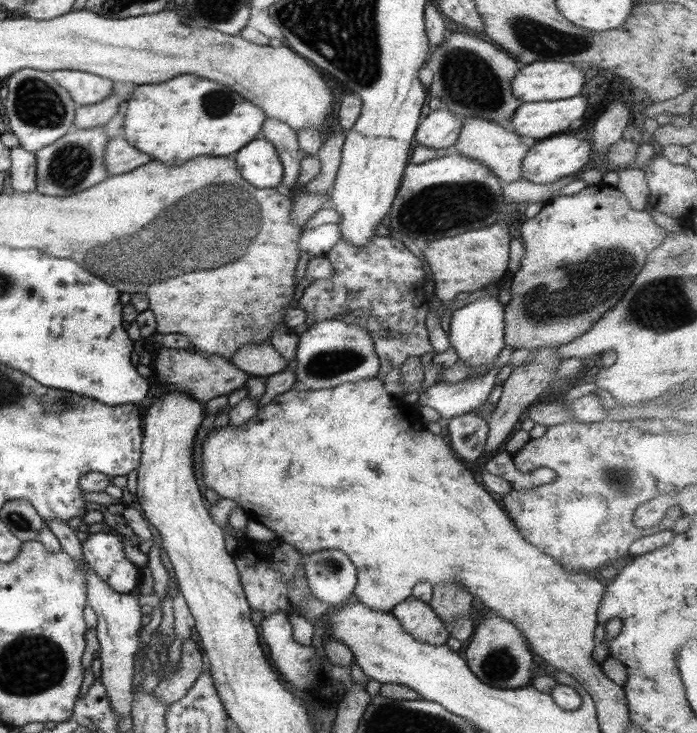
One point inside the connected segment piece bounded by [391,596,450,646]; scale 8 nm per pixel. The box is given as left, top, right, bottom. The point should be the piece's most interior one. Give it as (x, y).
(416, 617)

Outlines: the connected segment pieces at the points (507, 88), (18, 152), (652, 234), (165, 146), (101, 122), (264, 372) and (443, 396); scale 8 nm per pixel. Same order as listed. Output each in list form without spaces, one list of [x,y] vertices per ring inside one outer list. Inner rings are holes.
[[[464,32],[450,34],[436,50],[432,50],[426,66],[434,74],[428,94],[440,98],[460,122],[478,116],[502,124],[498,120],[510,120],[520,106],[511,84],[521,65],[493,42],[486,42],[480,36]]]
[[[21,147],[11,150],[11,167],[9,176],[12,190],[18,194],[37,190],[37,159],[34,153],[30,153]]]
[[[604,183],[600,185],[588,185],[580,192],[573,195],[554,196],[541,208],[541,211],[531,219],[525,221],[521,227],[522,242],[524,243],[526,254],[521,260],[521,267],[518,272],[513,275],[510,283],[511,300],[505,307],[505,346],[513,346],[515,349],[539,349],[542,347],[561,347],[563,344],[572,342],[575,338],[582,336],[602,315],[610,310],[616,303],[620,302],[625,296],[626,291],[634,282],[634,278],[638,276],[638,272],[642,270],[646,256],[650,254],[650,250],[654,250],[656,246],[660,246],[666,238],[667,230],[654,224],[653,216],[650,212],[634,210],[627,199],[627,196],[620,192],[617,187],[611,187]]]
[[[182,74],[160,86],[138,86],[128,100],[128,112],[124,116],[121,133],[131,146],[150,154],[153,160],[159,160],[166,166],[182,166],[182,163],[197,157],[235,155],[259,137],[266,117],[259,106],[242,98],[240,93],[194,74]]]
[[[111,94],[106,100],[98,104],[77,106],[75,110],[75,126],[78,129],[104,127],[107,122],[118,112],[118,104],[122,100],[118,95]]]
[[[256,342],[242,345],[230,361],[251,376],[263,378],[284,370],[290,363],[270,343]]]
[[[486,372],[480,379],[469,379],[457,383],[436,382],[419,392],[416,404],[434,408],[442,418],[473,412],[487,400],[494,386],[494,378]]]

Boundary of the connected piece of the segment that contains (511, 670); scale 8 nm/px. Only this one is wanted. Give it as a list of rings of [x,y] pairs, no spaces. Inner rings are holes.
[[[491,612],[479,626],[476,626],[464,654],[467,665],[480,682],[498,689],[516,689],[530,686],[534,679],[530,672],[534,656],[530,651],[530,645],[516,627],[497,613]]]

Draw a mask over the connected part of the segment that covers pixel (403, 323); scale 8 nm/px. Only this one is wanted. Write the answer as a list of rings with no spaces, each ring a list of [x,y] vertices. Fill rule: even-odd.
[[[372,235],[368,242],[357,247],[341,238],[326,256],[334,268],[332,277],[315,279],[310,286],[301,287],[294,302],[306,313],[305,324],[341,320],[362,327],[374,341],[380,359],[377,377],[381,380],[392,368],[400,369],[410,357],[434,352],[425,327],[430,301],[422,293],[426,284],[422,260],[402,241],[391,235]]]

